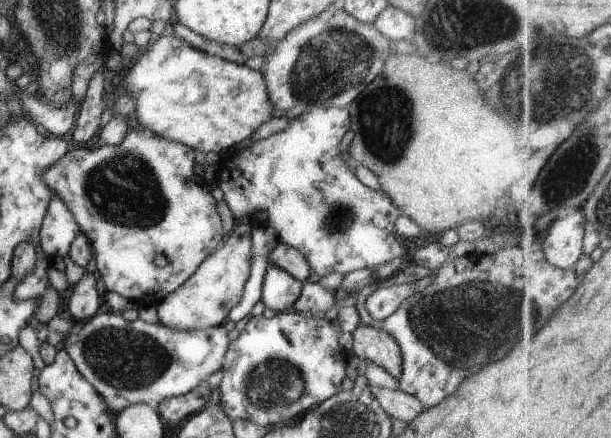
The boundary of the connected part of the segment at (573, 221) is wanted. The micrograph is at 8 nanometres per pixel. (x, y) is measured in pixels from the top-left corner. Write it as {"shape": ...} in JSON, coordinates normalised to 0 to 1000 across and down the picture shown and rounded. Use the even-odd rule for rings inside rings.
{"shape":[[[951,484],[902,502],[899,516],[871,530],[885,543],[895,594],[918,614],[938,614],[939,603],[956,582],[957,493]],[[885,530],[889,539],[882,539]]]}

